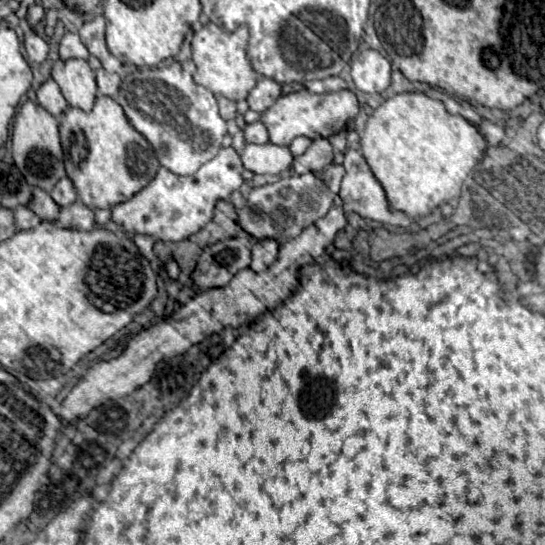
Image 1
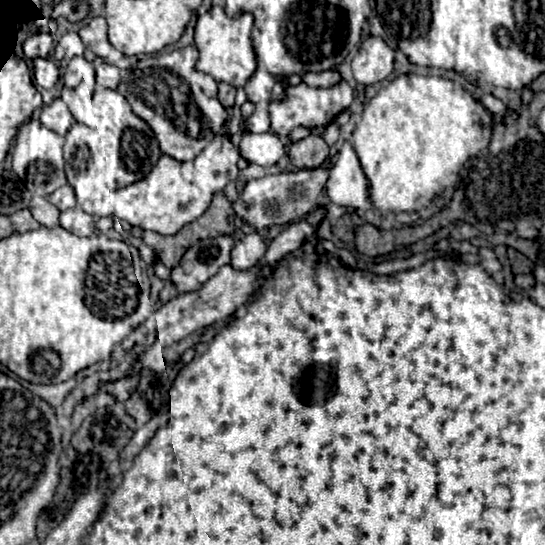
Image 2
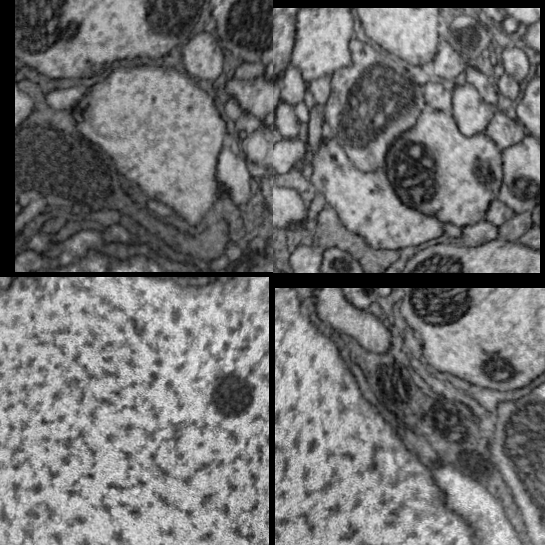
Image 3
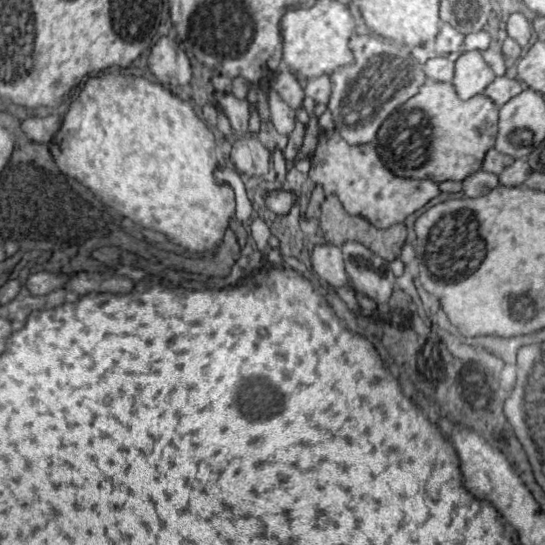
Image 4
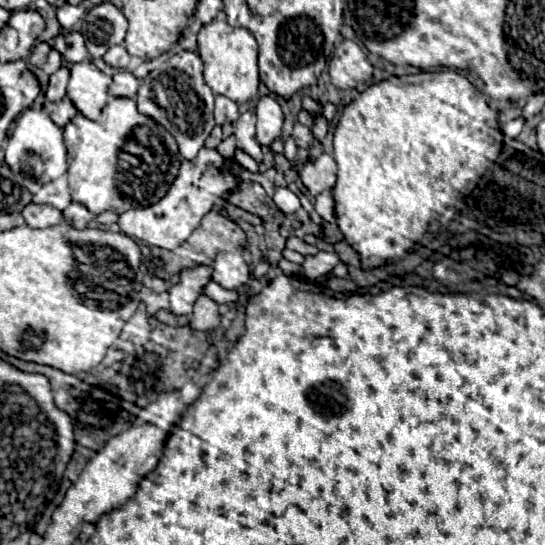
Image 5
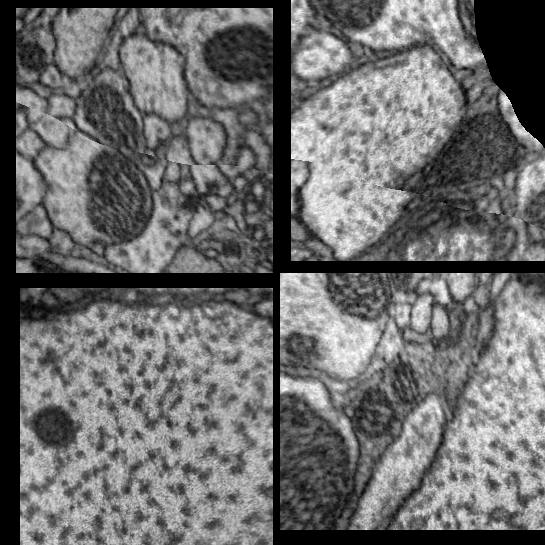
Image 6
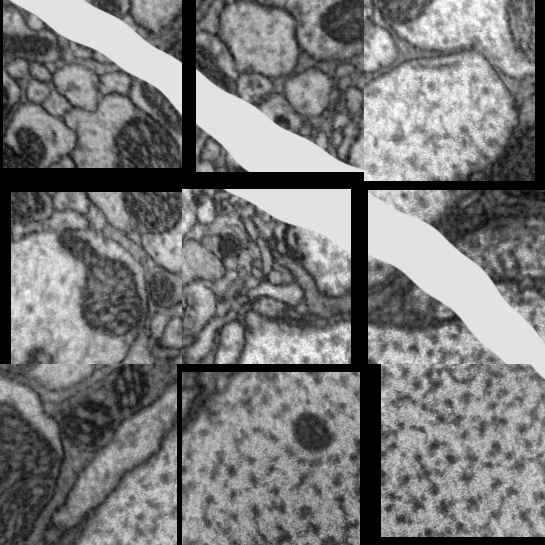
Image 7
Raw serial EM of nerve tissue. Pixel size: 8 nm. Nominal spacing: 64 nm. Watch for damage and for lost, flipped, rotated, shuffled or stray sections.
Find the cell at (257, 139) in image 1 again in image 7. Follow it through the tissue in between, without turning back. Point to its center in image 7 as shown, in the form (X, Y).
(310, 93)

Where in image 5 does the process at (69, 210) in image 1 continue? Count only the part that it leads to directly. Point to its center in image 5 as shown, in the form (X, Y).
(78, 216)

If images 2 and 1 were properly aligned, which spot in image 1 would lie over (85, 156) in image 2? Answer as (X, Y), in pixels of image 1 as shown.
(83, 143)

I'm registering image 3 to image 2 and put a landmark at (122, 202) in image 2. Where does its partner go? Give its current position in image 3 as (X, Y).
(428, 229)

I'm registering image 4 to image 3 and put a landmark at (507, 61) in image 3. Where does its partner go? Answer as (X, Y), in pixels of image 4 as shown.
(511, 25)

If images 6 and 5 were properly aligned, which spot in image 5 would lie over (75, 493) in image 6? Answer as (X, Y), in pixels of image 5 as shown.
(346, 468)

